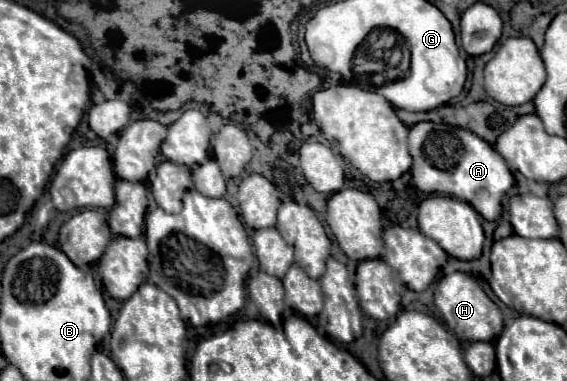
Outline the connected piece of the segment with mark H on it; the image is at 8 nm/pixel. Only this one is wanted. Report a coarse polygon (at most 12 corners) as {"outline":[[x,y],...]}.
{"outline":[[467,273],[443,277],[435,305],[461,341],[495,341],[499,307]]}

